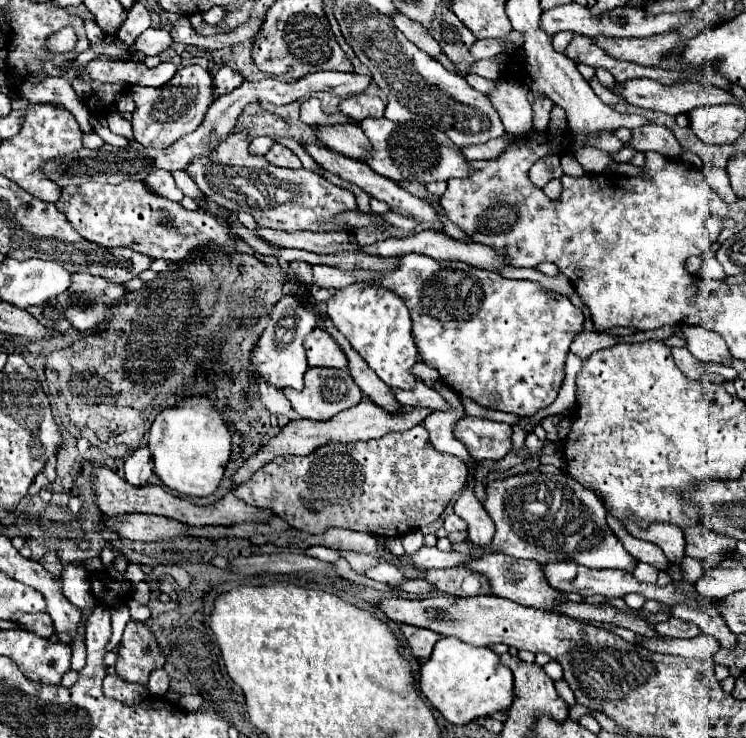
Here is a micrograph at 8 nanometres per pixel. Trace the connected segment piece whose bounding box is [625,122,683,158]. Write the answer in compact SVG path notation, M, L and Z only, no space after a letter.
M651 122L647 126L635 128L631 134L633 136L625 146L631 146L633 150L639 150L639 152L657 150L659 154L669 156L669 158L681 158L681 154L683 154L681 144L675 140L671 130L665 126L657 126Z

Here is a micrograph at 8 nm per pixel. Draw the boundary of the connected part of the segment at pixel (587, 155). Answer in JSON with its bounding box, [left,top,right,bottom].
[573,148,611,172]

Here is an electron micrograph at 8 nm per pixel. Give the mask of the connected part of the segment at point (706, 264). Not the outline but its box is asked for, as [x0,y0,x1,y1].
[699,258,723,278]

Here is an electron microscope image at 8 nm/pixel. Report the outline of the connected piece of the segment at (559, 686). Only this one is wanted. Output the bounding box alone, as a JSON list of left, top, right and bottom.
[555,680,575,706]

